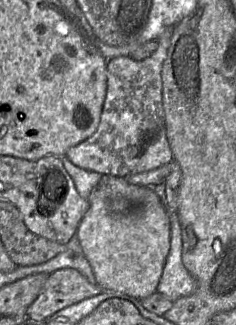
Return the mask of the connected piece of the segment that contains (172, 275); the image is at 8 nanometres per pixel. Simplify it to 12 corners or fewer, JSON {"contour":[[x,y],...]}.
{"contour":[[170,212],[170,251],[157,291],[172,302],[191,295],[182,260],[182,230]]}

